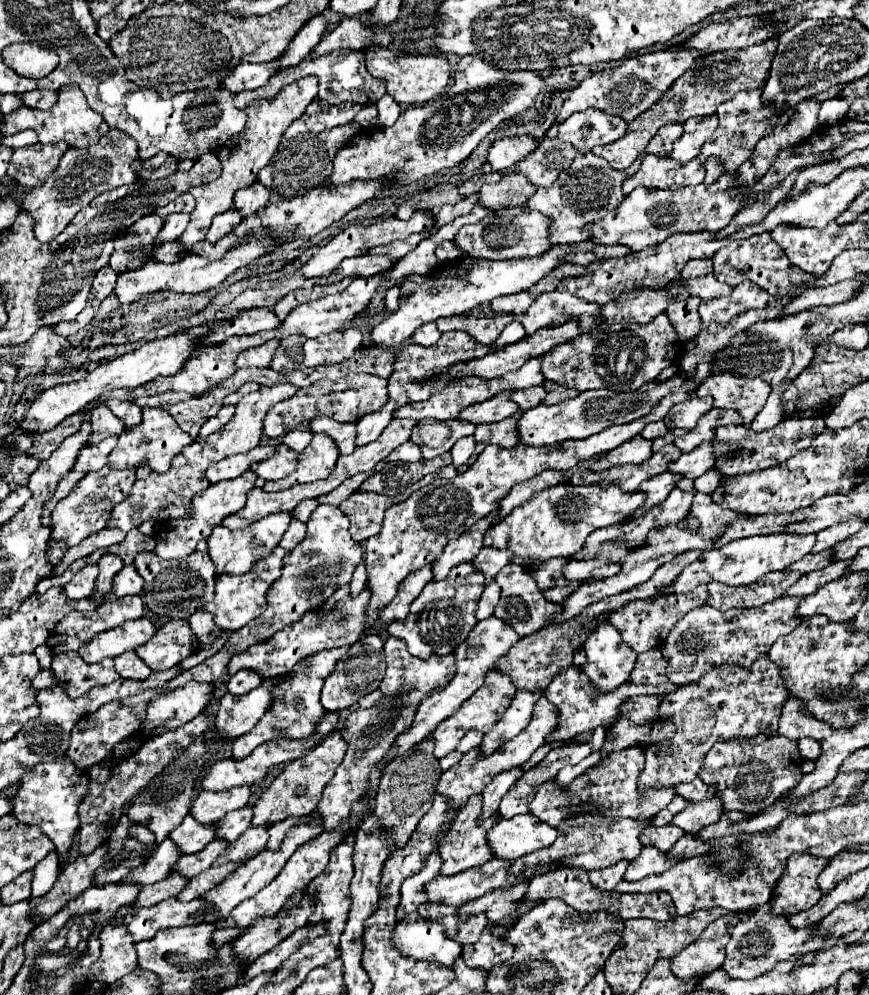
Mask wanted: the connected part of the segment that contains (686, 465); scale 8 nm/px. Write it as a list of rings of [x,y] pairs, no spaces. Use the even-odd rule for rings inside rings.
[[[703,443],[703,445],[695,447],[693,451],[683,453],[679,457],[679,461],[671,463],[671,467],[667,471],[681,473],[683,477],[689,477],[689,479],[697,479],[707,469],[711,469],[713,463],[715,463],[715,457],[711,457],[711,443]]]

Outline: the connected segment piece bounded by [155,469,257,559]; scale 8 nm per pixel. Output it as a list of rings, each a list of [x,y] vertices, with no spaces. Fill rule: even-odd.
[[[251,469],[245,471],[243,475],[239,475],[237,479],[227,479],[227,481],[219,481],[215,485],[209,485],[203,493],[195,495],[193,497],[193,515],[191,519],[177,519],[177,521],[171,521],[165,531],[159,535],[157,539],[157,547],[155,547],[155,553],[161,557],[161,559],[181,559],[181,557],[187,557],[195,551],[197,543],[199,541],[205,541],[213,527],[217,527],[225,517],[229,517],[231,513],[237,513],[239,509],[243,509],[245,501],[247,501],[247,491],[255,487],[255,481],[257,481],[257,473],[253,473]]]

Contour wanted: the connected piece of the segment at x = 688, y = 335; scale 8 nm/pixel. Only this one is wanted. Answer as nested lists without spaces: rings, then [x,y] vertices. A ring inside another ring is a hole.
[[[689,297],[685,301],[673,301],[667,307],[667,317],[673,323],[673,327],[679,333],[681,341],[689,341],[695,337],[695,333],[701,331],[701,317],[699,317],[699,299]]]

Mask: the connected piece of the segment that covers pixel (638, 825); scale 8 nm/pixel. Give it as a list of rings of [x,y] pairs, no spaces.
[[[583,813],[583,815],[575,815],[575,817],[569,817],[569,819],[563,819],[561,825],[557,827],[559,829],[559,837],[557,841],[547,847],[547,849],[541,849],[541,851],[535,851],[531,855],[525,855],[525,857],[519,857],[511,871],[513,873],[521,873],[523,867],[527,865],[537,865],[537,863],[553,863],[553,861],[563,861],[563,865],[571,865],[571,867],[581,867],[581,869],[603,869],[603,867],[609,867],[621,859],[635,859],[643,845],[639,841],[639,833],[651,823],[651,819],[647,821],[635,821],[635,819],[609,819],[609,817],[595,817],[591,813]]]

